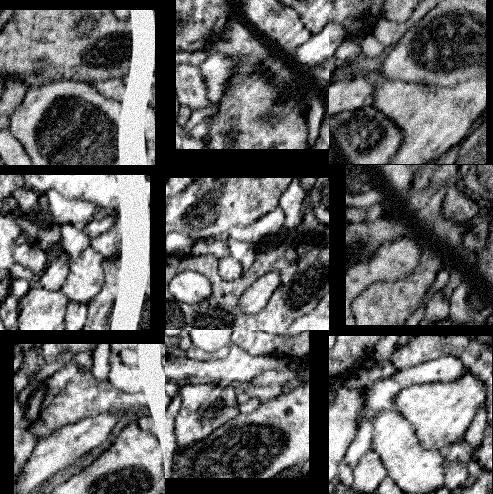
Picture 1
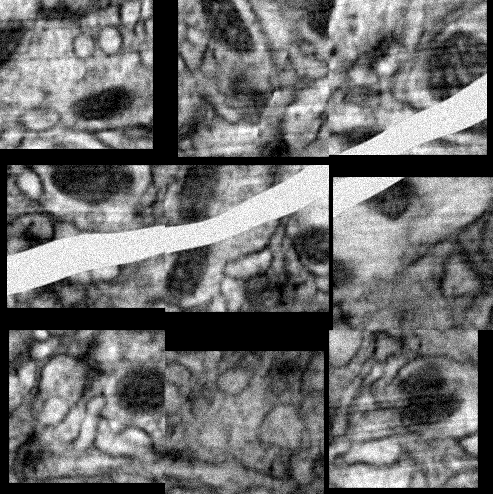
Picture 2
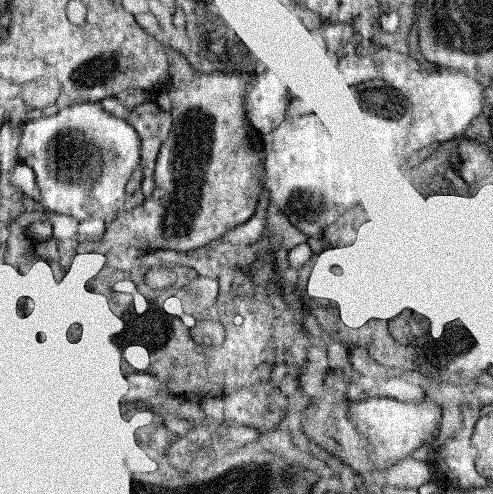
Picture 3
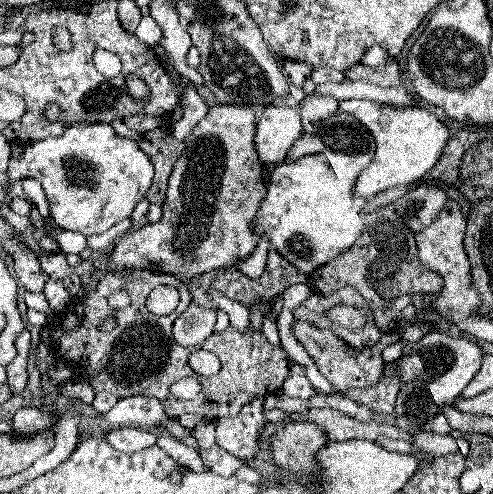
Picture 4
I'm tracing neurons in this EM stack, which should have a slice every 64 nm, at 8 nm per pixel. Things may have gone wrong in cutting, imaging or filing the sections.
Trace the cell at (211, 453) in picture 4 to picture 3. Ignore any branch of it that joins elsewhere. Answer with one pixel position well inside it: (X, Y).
(243, 436)

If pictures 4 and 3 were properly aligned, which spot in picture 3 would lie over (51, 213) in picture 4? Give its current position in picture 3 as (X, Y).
(44, 197)

